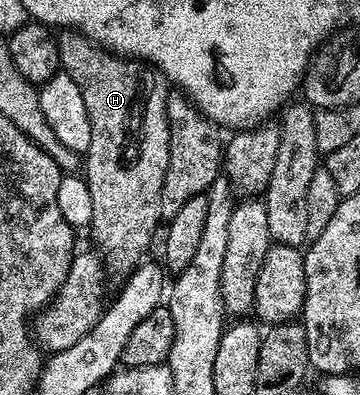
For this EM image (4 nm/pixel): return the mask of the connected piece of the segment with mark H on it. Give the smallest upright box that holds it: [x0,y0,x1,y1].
[57,30,169,278]

